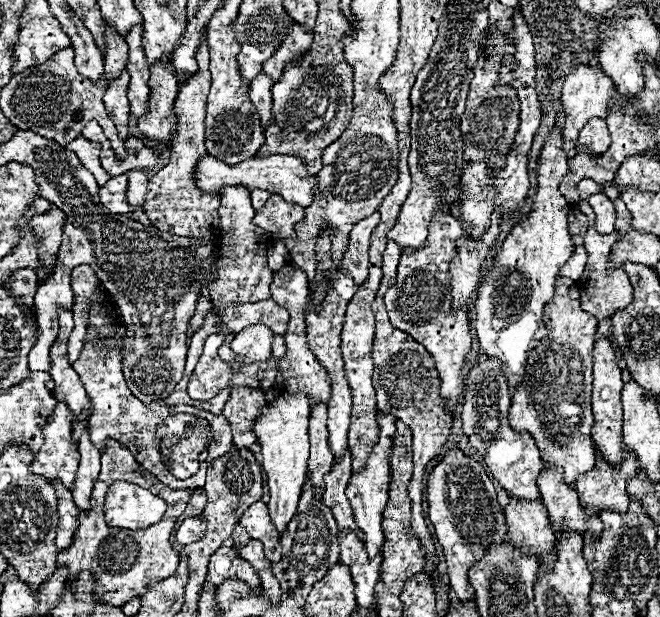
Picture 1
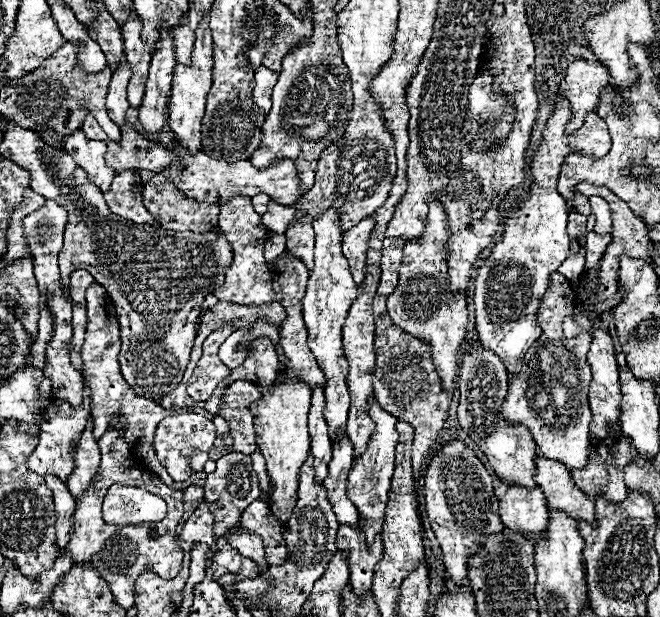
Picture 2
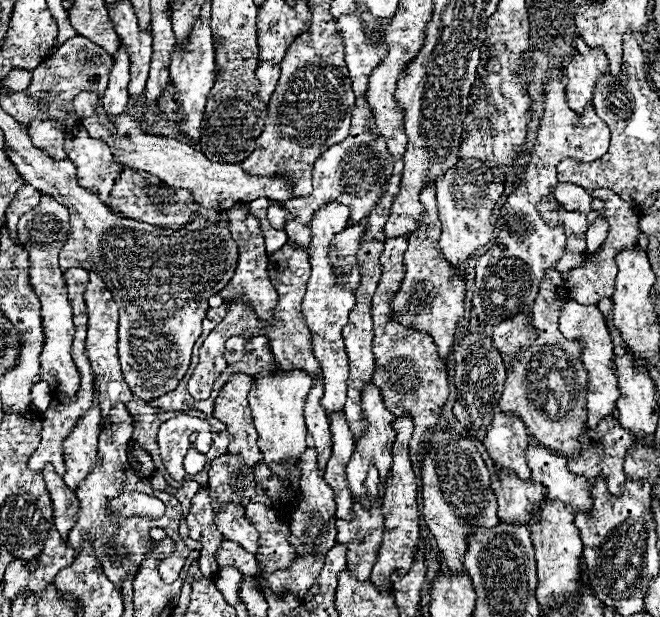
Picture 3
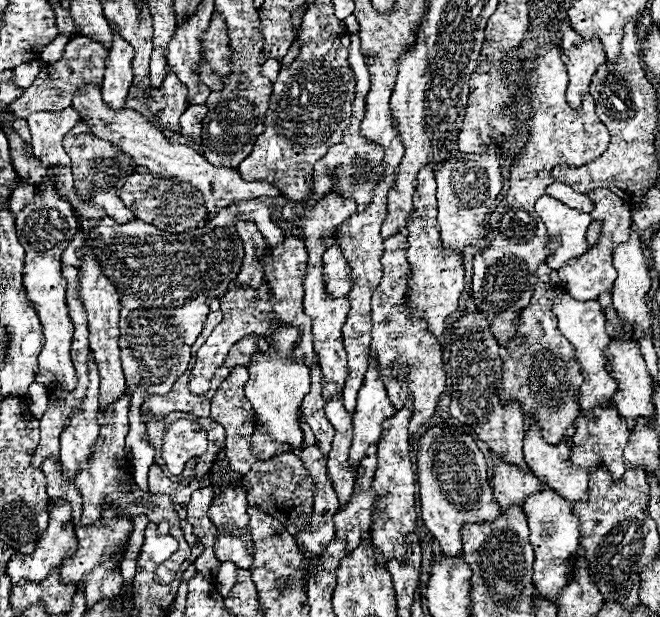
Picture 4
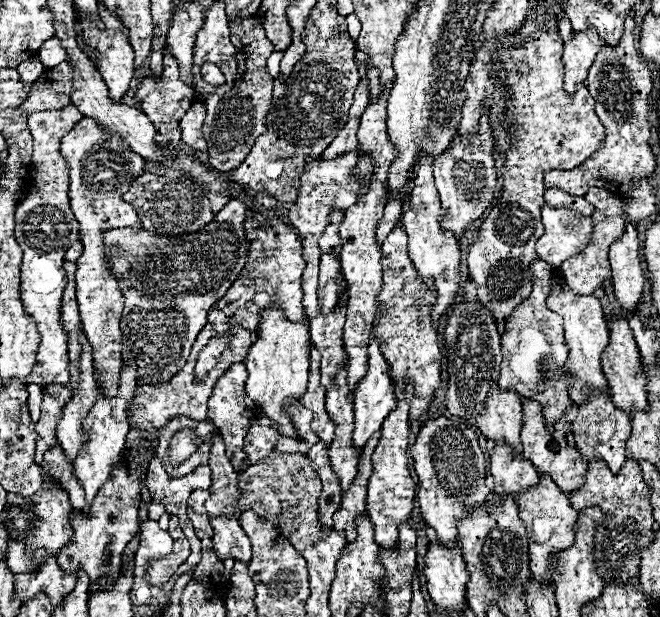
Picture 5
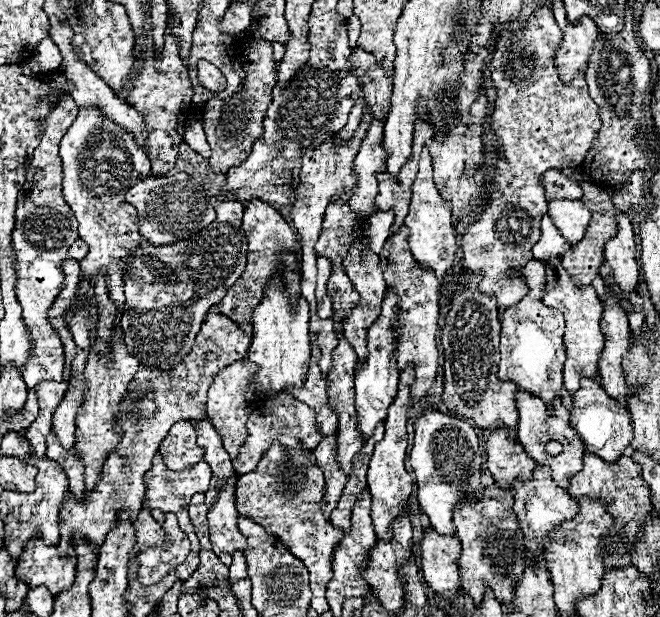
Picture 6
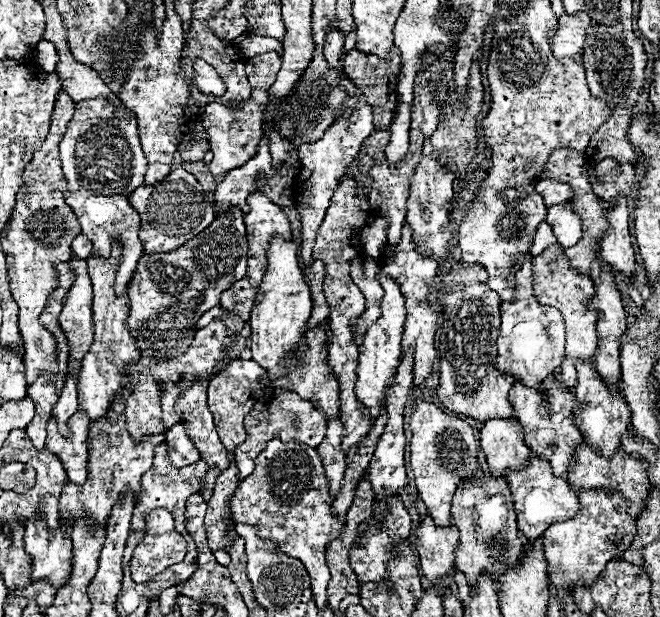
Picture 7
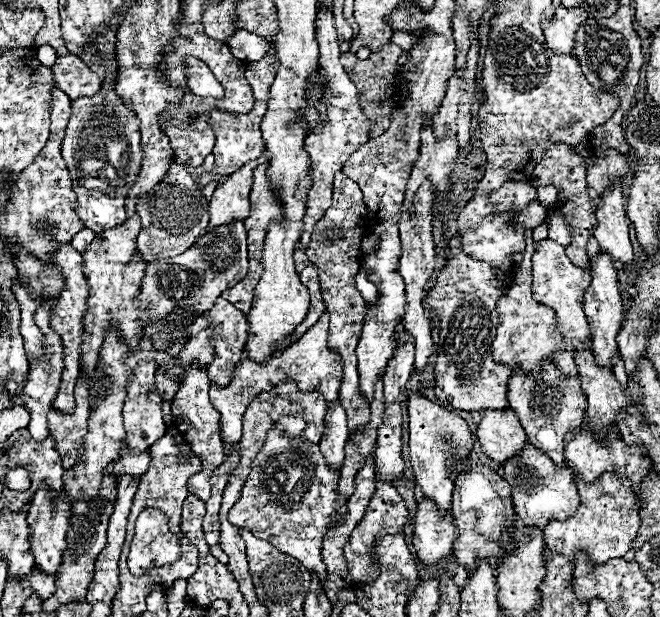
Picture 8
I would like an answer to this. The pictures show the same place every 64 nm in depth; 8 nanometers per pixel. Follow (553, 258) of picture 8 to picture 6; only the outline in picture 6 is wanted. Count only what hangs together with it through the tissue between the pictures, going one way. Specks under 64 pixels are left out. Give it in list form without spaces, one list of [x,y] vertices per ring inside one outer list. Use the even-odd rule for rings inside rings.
[[[546,260],[548,266],[546,274],[546,294],[544,294],[544,304],[560,310],[566,318],[566,362],[564,362],[564,388],[568,390],[570,396],[576,394],[580,388],[580,380],[598,378],[598,356],[604,348],[604,332],[600,330],[600,318],[602,318],[602,302],[598,300],[594,288],[576,288],[572,284],[570,276],[564,274],[564,268],[560,268],[560,260]]]

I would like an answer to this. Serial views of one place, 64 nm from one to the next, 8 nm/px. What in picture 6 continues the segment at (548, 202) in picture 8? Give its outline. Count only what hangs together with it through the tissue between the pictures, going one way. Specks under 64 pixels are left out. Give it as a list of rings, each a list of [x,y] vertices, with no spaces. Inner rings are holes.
[[[548,170],[548,172],[544,172],[542,184],[544,184],[548,200],[554,200],[554,198],[574,200],[574,198],[582,196],[580,182],[572,180],[568,174],[564,174],[560,170]]]

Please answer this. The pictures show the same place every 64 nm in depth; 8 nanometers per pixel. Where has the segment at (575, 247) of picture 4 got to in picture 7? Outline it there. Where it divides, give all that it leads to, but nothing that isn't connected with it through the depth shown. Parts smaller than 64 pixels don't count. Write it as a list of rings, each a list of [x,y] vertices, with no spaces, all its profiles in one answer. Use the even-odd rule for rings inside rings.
[[[542,222],[542,224],[538,226],[536,240],[534,240],[532,248],[530,248],[530,254],[532,254],[532,256],[540,256],[540,254],[542,254],[548,246],[552,246],[552,244],[558,244],[558,240],[556,240],[556,236],[554,236],[554,232],[552,232],[552,226],[550,226],[548,222]]]

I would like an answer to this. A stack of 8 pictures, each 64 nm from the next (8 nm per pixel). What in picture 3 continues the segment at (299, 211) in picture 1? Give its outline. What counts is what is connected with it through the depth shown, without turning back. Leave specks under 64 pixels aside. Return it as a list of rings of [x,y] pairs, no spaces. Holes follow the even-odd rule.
[[[274,202],[268,206],[266,218],[268,218],[270,226],[276,228],[276,230],[284,230],[284,224],[286,224],[288,220],[292,220],[292,216],[288,214],[288,210],[284,210],[280,204],[274,204]]]

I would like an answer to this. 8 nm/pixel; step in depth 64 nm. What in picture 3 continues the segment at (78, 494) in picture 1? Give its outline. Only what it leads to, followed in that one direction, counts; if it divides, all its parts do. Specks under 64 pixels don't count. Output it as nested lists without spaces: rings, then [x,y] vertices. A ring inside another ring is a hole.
[[[92,402],[92,408],[80,418],[72,436],[64,440],[66,454],[66,474],[64,482],[70,490],[76,490],[78,484],[94,470],[98,462],[98,424],[100,424],[100,408]]]

